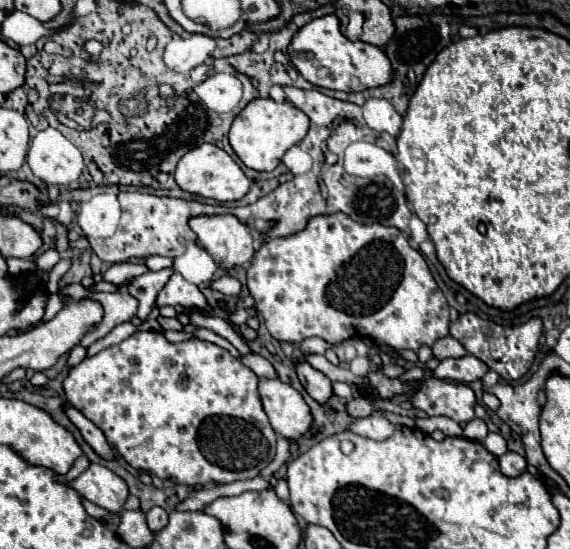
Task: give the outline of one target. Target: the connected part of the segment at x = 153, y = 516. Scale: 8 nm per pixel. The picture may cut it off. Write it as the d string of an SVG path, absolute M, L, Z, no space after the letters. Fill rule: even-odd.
M151 507L147 511L147 525L151 531L161 531L167 525L167 511L161 507Z

